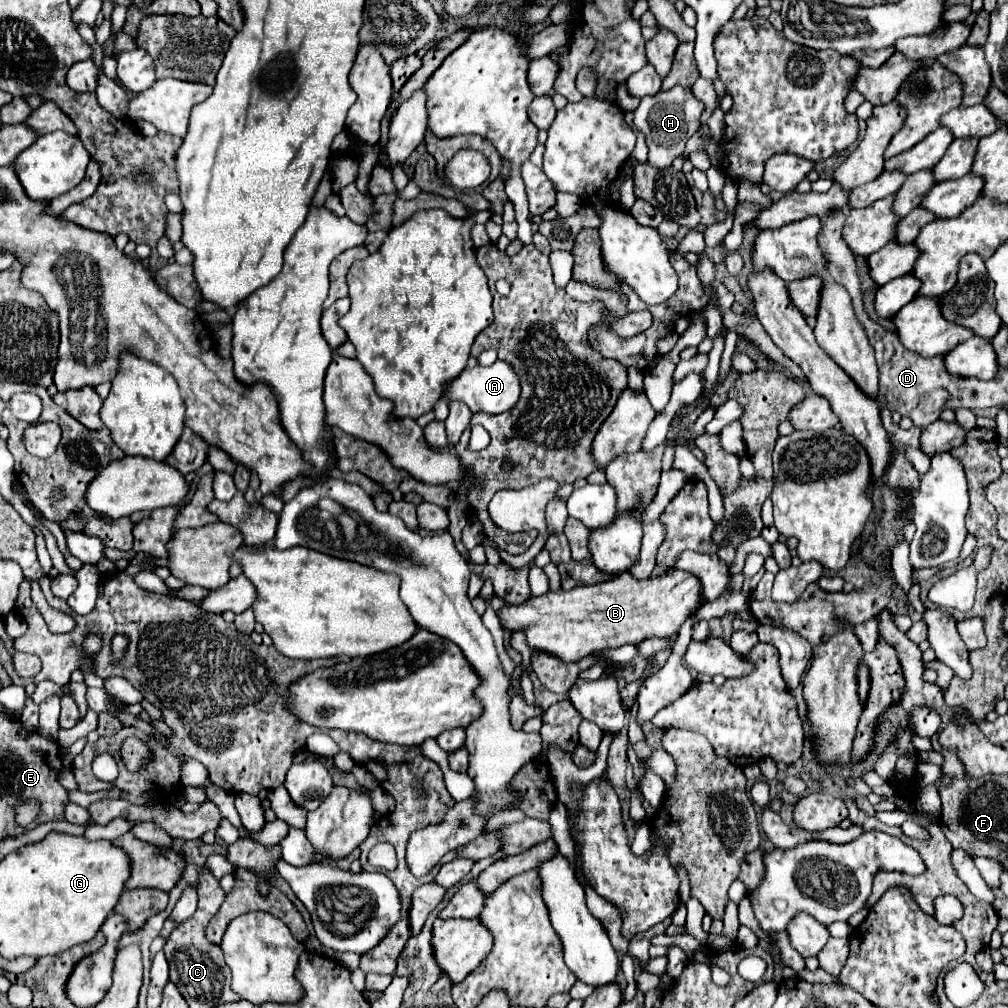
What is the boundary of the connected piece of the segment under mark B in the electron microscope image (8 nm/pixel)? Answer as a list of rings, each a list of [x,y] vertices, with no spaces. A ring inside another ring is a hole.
[[[669,570],[659,578],[647,578],[647,580],[635,580],[629,572],[619,574],[617,578],[611,578],[607,582],[599,582],[593,586],[577,586],[573,590],[559,590],[559,592],[547,592],[543,596],[531,598],[519,606],[503,606],[499,620],[503,628],[519,630],[523,628],[527,632],[527,642],[531,648],[549,652],[565,662],[581,660],[587,654],[619,648],[625,644],[639,644],[645,638],[657,636],[673,636],[677,634],[679,626],[689,618],[693,608],[697,608],[701,600],[701,586],[695,576],[683,572],[683,570]]]

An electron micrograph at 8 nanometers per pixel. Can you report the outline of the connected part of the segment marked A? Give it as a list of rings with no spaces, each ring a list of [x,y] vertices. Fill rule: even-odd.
[[[497,360],[491,366],[475,366],[465,368],[461,376],[457,376],[449,388],[445,390],[445,396],[449,400],[461,400],[465,402],[473,412],[487,412],[487,414],[501,414],[509,412],[513,404],[517,404],[521,396],[521,384],[517,380],[517,372],[513,372],[513,366],[509,362]]]

